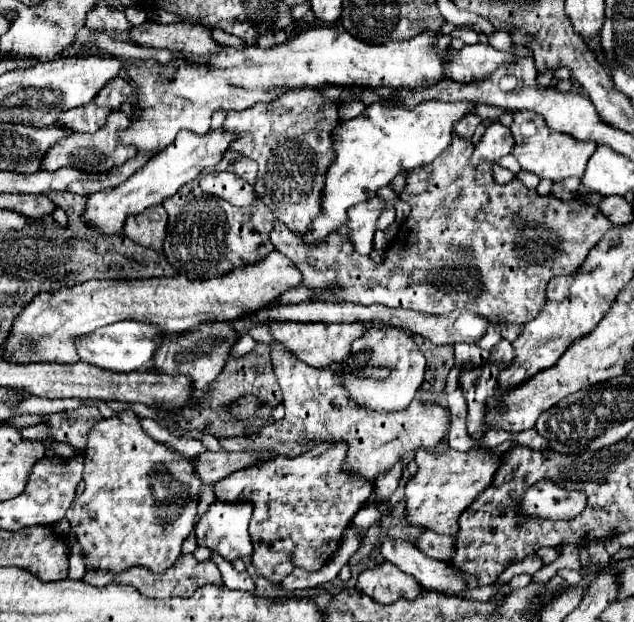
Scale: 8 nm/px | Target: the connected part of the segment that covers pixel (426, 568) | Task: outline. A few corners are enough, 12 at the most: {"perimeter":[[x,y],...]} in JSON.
{"perimeter":[[384,537],[380,553],[430,591],[466,589],[450,561],[410,541]]}

